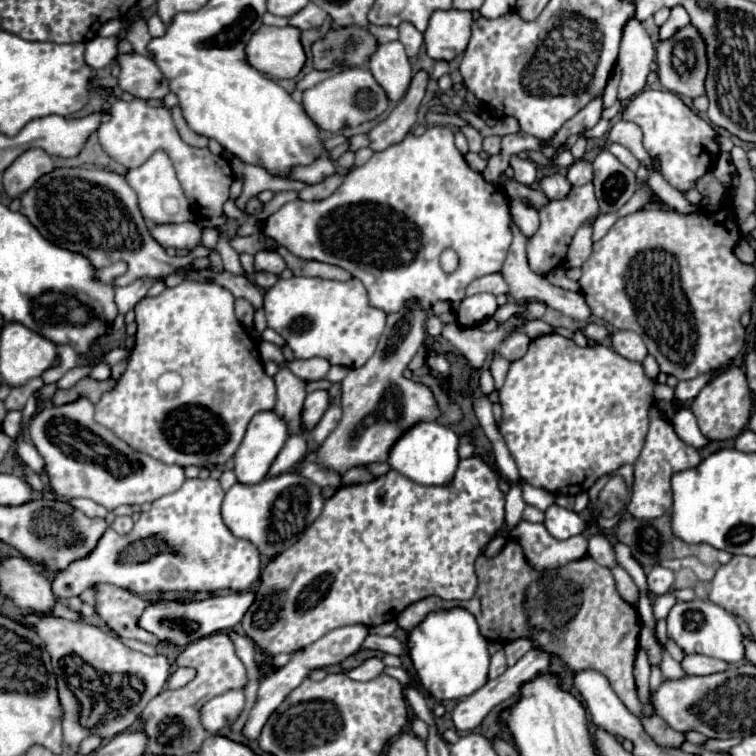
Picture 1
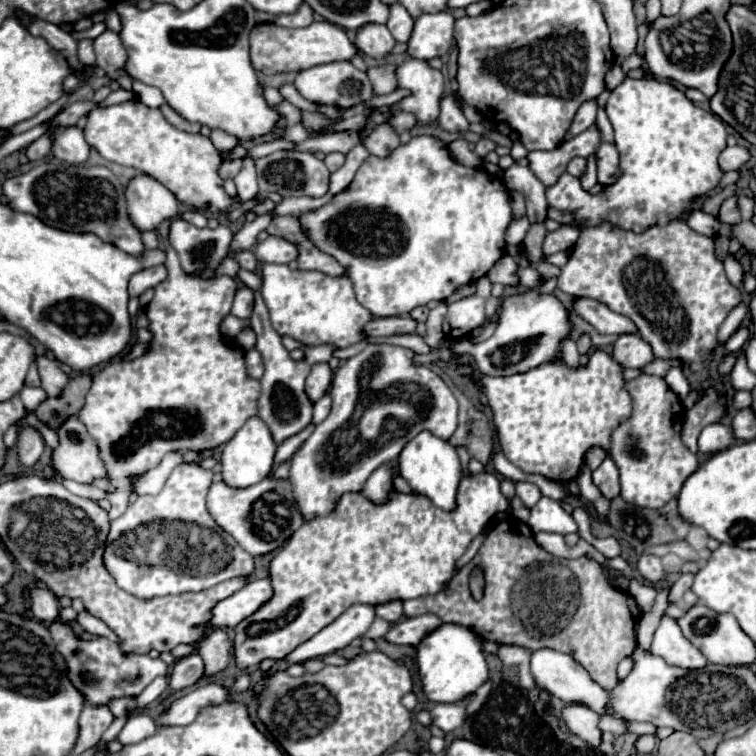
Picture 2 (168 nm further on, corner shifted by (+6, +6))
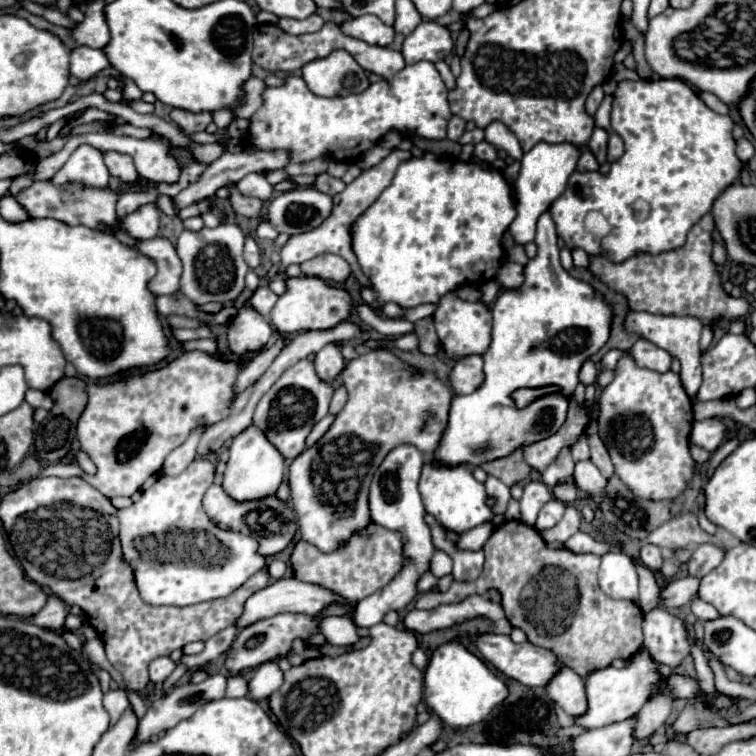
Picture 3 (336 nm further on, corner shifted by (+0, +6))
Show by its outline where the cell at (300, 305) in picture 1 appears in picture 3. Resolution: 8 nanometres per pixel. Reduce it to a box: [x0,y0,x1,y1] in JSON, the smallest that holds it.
[270,276,356,334]

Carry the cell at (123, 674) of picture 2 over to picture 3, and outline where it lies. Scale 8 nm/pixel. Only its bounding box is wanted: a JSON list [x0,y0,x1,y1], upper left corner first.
[150,656,176,684]

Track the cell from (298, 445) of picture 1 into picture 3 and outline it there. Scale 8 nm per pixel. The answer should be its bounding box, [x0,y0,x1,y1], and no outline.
[306,416,334,446]

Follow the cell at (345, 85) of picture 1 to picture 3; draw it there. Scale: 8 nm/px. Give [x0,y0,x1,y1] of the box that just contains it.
[302,50,370,96]

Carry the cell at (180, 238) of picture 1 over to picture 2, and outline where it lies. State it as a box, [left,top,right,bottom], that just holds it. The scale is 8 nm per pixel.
[170,218,234,280]

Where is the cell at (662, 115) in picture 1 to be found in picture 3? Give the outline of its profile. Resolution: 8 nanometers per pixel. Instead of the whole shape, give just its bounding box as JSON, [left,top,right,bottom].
[550,78,742,262]

